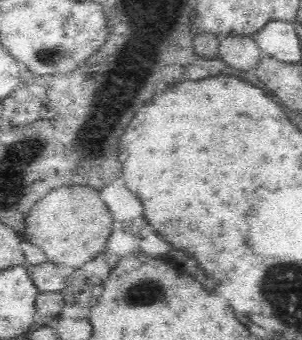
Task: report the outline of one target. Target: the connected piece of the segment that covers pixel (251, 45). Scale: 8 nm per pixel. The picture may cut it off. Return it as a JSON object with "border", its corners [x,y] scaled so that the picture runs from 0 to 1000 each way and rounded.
{"border":[[[772,103],[728,115],[725,171],[765,200],[785,200],[805,212],[825,212],[825,206],[841,212],[871,159],[877,156],[834,109]]]}

